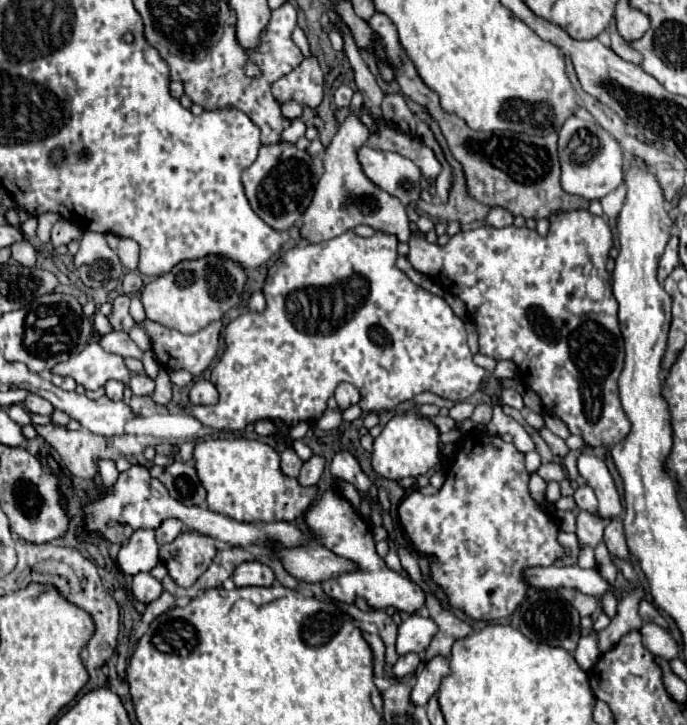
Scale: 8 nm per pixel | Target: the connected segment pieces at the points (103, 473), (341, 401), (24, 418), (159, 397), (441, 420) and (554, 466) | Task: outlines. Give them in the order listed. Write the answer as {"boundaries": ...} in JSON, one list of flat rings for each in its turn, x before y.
{"boundaries":[[[99,461,99,477,107,489,111,489,117,483,119,471,115,469,115,461]],[[341,383,335,391,335,401,341,409,347,409,347,407,359,403,359,399,361,399,361,395,359,395,357,387,353,387,351,383]],[[20,404,10,406,8,408,8,414,11,419,13,419,13,421,15,421,21,426,32,424,30,414]],[[161,371,155,379,155,391,153,391,151,399,159,405,167,405,171,401,171,381,165,371]],[[437,415,437,417,429,417,429,421,439,429,439,433,445,433,445,431,449,431,449,429,455,429,455,421,453,421,451,417,441,417,441,415]],[[551,461,551,463,547,463,547,465,541,465,539,467,539,471,537,471,545,481,563,481,565,479,565,471,563,471,563,467,557,463,557,461]]]}

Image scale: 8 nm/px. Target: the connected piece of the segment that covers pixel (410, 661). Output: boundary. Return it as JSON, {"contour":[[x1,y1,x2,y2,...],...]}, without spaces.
{"contour":[[407,653,407,655,399,657,397,663,393,665,393,675,395,675,397,679,407,677,409,673,413,673,413,671,417,669,419,661,421,661,421,659,419,659,419,655,415,655,415,653]]}

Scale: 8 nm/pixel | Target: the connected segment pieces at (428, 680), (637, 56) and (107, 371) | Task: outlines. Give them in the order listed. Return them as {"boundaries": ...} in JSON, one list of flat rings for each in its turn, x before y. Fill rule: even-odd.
{"boundaries":[[[435,655,431,661,425,663,423,671,417,675,417,683,411,691,411,701,415,705,427,705,429,697,437,693,441,679,449,675,449,663,445,657]],[[613,18,611,21,608,30,610,33,611,48,613,51,615,51,615,53,617,53,617,55,619,55,622,59,640,65,642,61,641,54,637,51,634,52,633,49,625,44,625,41,621,38,616,30,615,18]],[[89,343,81,353,73,355,73,359,57,363,51,373,73,377,89,391,97,391,109,379,129,383,129,369,125,367,123,359,119,355,103,351,99,343]]]}

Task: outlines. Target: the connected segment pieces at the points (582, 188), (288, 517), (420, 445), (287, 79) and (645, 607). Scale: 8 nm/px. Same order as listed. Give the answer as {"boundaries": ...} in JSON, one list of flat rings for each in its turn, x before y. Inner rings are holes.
{"boundaries":[[[569,117,559,131,561,187,583,199,603,199,623,183,623,149,599,123]],[[207,439,199,441,193,451,197,475,207,489,211,511,245,523,295,521,303,517,317,495,317,487,301,487,279,469,279,455,257,439]],[[419,413,395,415,373,443,371,467,381,479,391,479,391,481,423,475,439,463,437,443,439,443,437,429,427,419,423,419]],[[309,55,289,75,277,79,271,87,273,97,283,105,297,101,303,107,315,109,323,101,323,71,315,55]],[[643,599,641,605,639,605,639,615,641,615,641,619,645,623,657,623,659,627,663,627,663,629,669,631,669,623,663,619,663,615,657,611,657,607,653,603,649,603,649,601]]]}

